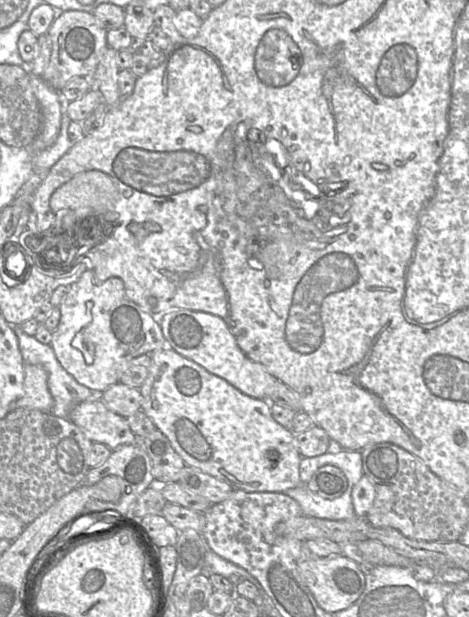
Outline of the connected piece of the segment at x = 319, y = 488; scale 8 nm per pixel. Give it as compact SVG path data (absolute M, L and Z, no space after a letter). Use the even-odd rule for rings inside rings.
M324 465L316 470L306 485L310 491L320 497L335 499L346 491L347 479L340 468Z

